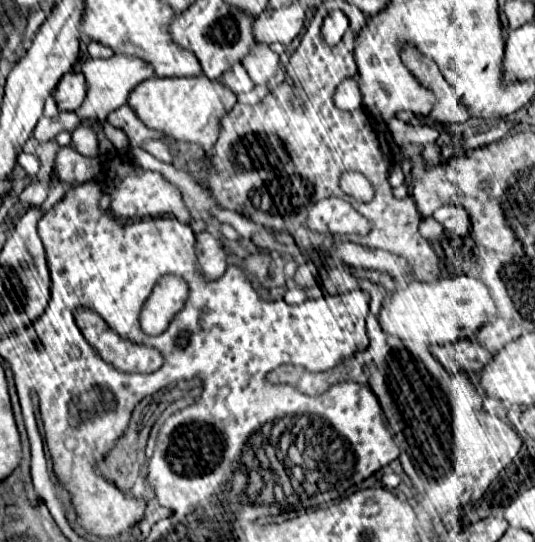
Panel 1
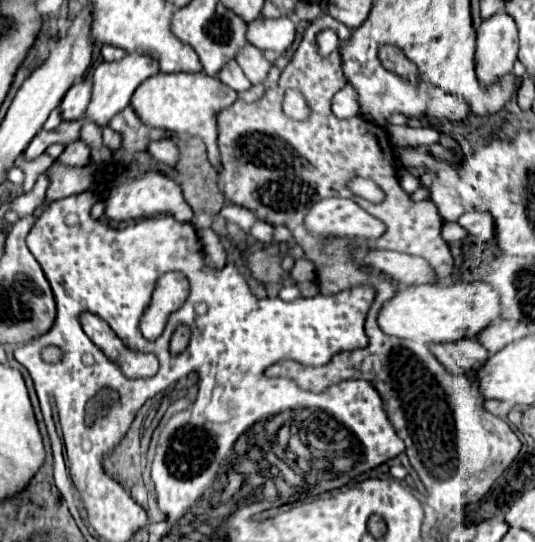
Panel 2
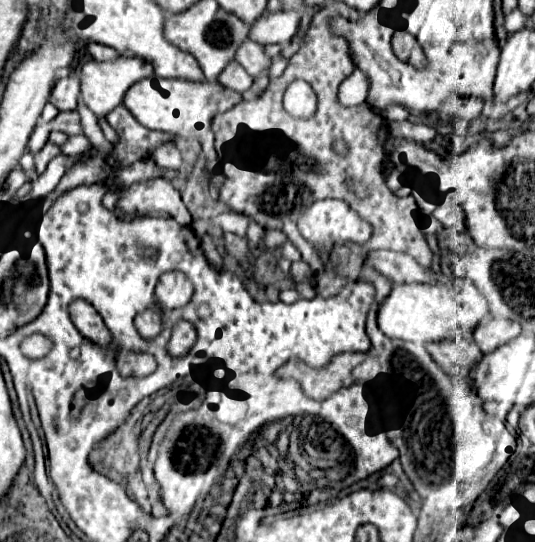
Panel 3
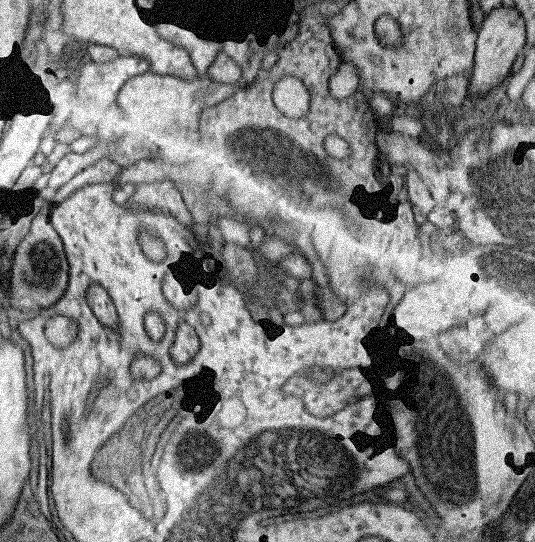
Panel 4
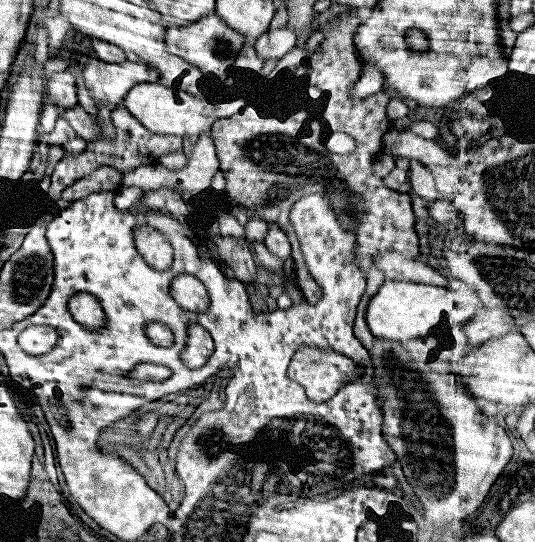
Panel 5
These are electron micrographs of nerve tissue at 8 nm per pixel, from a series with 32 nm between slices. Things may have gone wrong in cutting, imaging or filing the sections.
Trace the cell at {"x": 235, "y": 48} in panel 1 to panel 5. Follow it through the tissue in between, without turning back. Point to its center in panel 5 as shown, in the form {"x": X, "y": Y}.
{"x": 210, "y": 45}

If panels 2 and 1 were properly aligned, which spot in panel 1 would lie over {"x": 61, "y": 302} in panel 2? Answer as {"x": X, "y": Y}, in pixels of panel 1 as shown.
{"x": 56, "y": 291}

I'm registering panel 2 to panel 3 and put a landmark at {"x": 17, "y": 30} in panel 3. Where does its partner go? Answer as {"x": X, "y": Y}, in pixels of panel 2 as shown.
{"x": 36, "y": 39}

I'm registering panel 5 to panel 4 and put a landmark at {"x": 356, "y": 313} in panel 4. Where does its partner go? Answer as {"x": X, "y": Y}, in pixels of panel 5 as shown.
{"x": 334, "y": 297}

